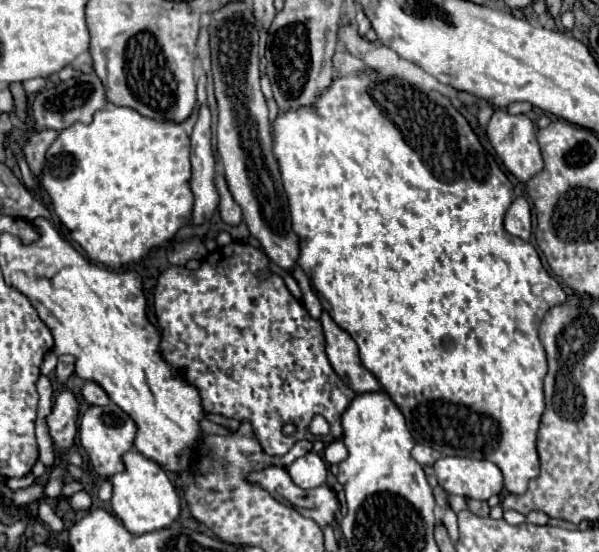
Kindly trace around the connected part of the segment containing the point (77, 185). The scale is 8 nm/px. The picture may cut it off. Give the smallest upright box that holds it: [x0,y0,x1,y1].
[42,74,207,269]

